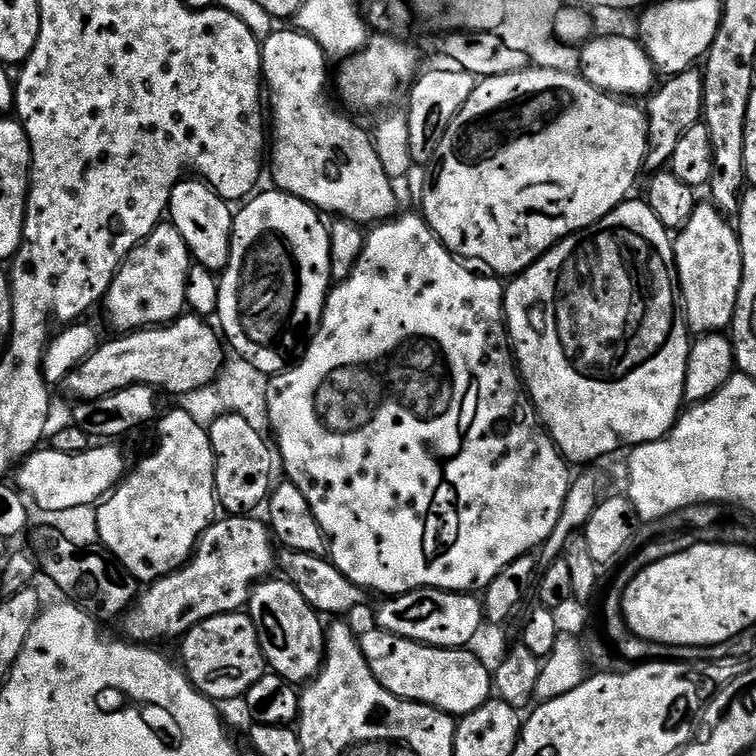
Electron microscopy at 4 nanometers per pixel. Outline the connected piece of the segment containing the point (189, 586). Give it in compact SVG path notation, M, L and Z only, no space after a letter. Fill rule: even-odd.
M225 515L224 520L217 519L202 535L200 543L192 554L191 560L178 571L162 577L160 580L151 581L148 588L139 593L138 599L123 617L123 635L129 641L141 646L151 645L151 640L164 640L167 636L183 638L195 624L206 618L214 618L218 614L239 612L252 599L252 589L257 584L269 579L278 564L277 549L272 549L274 537L263 519L255 520L255 515L230 516Z

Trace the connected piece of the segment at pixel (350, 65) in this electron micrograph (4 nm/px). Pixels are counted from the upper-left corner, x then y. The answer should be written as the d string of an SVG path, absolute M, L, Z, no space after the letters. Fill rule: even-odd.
M383 34L373 35L360 52L345 59L339 68L340 73L334 76L334 88L336 84L341 98L360 112L376 112L379 108L388 107L391 109L391 104L411 89L421 71L419 54L404 38Z

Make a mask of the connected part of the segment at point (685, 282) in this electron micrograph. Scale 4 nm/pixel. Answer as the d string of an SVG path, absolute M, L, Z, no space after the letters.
M700 202L690 216L690 222L686 222L686 226L679 229L674 236L676 278L680 281L682 307L689 329L696 334L720 334L732 327L738 290L742 286L742 250L737 229L728 224L731 224L729 217L719 212L715 204Z

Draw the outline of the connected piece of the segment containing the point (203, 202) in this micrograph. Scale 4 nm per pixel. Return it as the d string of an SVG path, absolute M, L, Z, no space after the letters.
M185 178L172 187L168 206L170 223L178 230L178 234L182 234L193 261L213 274L223 273L232 245L234 212L233 209L228 209L231 208L229 201L220 197L211 184L206 184L199 178Z

